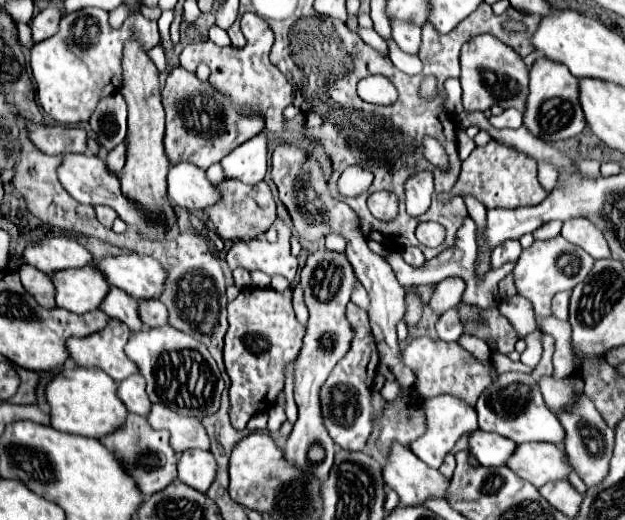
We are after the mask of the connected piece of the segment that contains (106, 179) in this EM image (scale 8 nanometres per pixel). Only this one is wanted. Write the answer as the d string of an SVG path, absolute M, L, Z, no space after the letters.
M65 153L63 155L63 161L61 165L57 167L57 177L61 181L61 185L65 187L65 191L81 201L81 203L89 203L89 205L109 205L117 211L117 215L127 223L127 225L133 225L137 227L143 235L151 237L151 239L159 239L165 231L167 231L167 225L153 225L147 221L147 217L137 211L137 207L123 197L121 189L119 189L119 179L117 175L113 175L111 171L107 171L105 167L105 161L97 155L85 155L85 153Z

